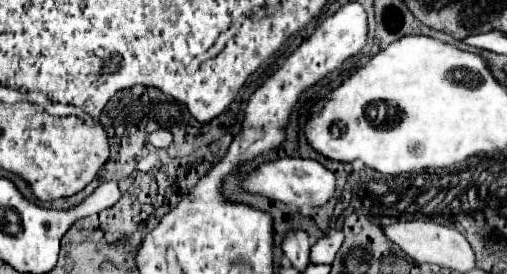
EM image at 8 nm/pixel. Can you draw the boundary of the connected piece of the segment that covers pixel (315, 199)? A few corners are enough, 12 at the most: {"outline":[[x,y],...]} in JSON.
{"outline":[[279,157],[241,183],[251,195],[321,207],[335,175],[313,159]]}

